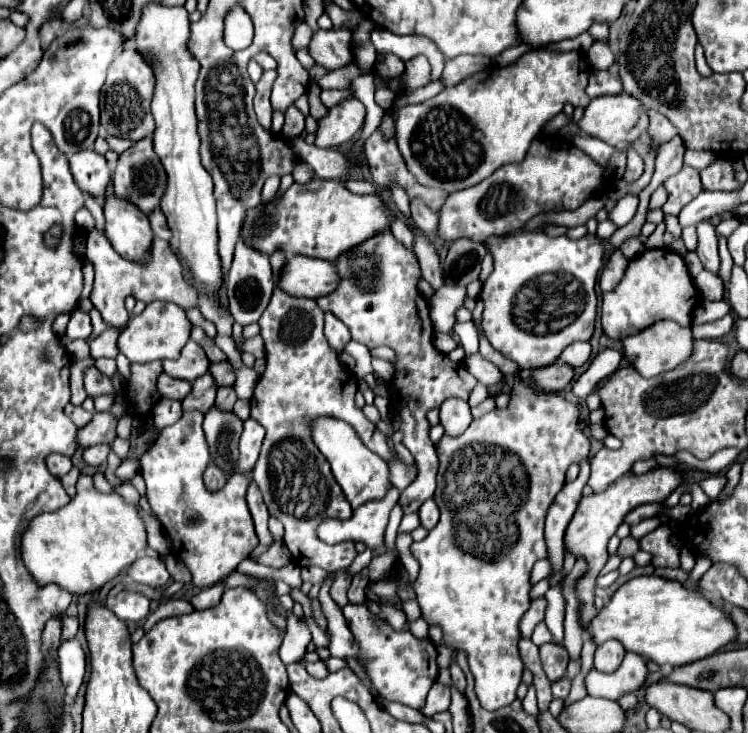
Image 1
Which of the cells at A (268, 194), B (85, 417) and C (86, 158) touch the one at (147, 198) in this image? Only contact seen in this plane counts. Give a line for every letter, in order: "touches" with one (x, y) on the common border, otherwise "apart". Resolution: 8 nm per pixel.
A: apart
B: apart
C: touches (111, 174)

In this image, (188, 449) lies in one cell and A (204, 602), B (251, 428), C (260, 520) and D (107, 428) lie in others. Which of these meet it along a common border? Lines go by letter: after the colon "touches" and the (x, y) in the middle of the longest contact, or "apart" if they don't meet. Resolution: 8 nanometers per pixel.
A: touches (211, 585)
B: touches (242, 473)
C: touches (250, 512)
D: apart

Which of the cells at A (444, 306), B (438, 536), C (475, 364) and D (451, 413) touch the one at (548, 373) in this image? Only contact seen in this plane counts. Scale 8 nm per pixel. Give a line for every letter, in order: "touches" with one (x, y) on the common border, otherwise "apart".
A: apart
B: touches (544, 390)
C: apart
D: apart

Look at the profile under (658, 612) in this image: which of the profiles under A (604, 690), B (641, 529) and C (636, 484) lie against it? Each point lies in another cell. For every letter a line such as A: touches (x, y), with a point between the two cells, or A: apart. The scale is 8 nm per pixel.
A: touches (637, 654)
B: apart
C: touches (591, 619)

